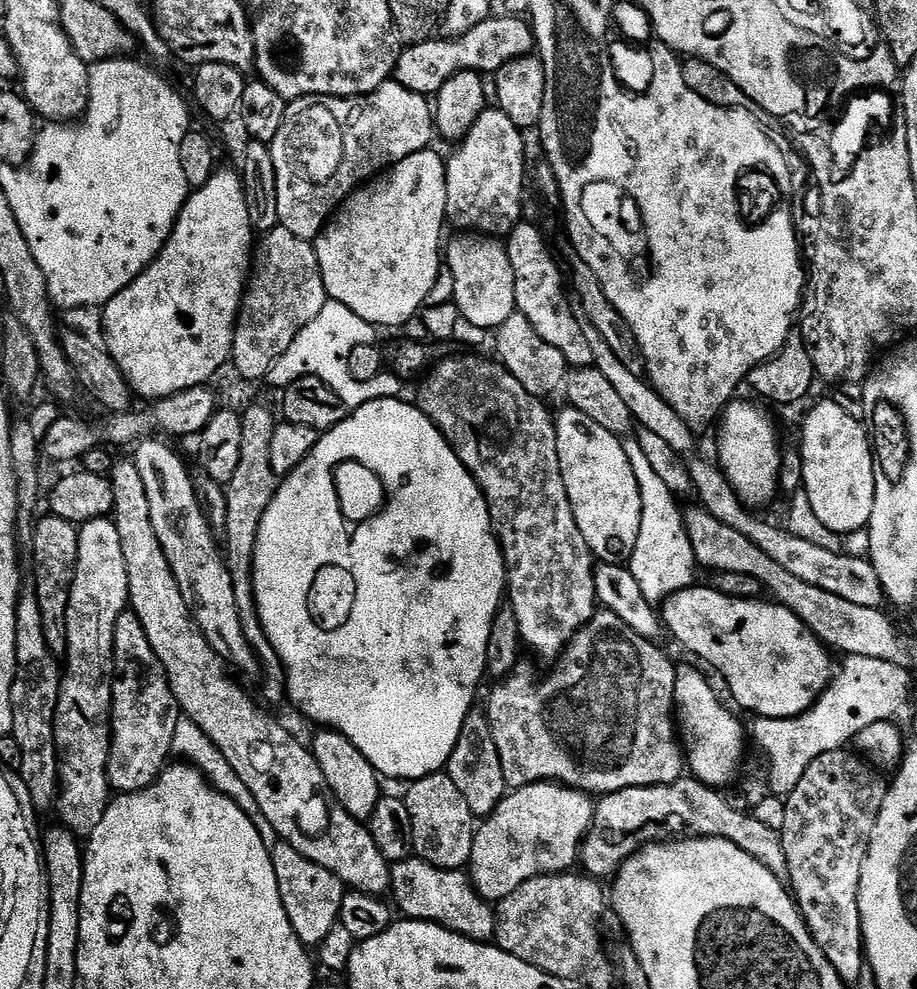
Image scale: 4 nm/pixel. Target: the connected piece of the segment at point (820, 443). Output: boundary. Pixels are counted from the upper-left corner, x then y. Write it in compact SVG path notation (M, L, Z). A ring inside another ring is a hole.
M832 398L821 399L817 404L810 410L808 416L803 417L802 430L804 433L798 436L798 443L801 450L802 456L802 480L803 487L802 491L806 494L810 500L811 509L814 510L815 517L829 530L839 534L847 534L852 532L858 532L867 529L868 523L870 522L870 514L874 510L874 462L872 461L872 441L870 439L870 432L863 423L856 421L854 418L850 418L846 411L842 410L841 406L835 404Z

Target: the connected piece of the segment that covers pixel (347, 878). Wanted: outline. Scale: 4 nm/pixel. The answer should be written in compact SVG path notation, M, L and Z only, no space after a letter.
M135 459L120 460L117 464L115 461L110 468L110 479L114 494L110 519L118 526L118 538L122 541L122 558L126 558L128 603L131 611L136 613L138 622L142 622L142 630L146 630L146 638L150 638L150 646L154 646L158 662L162 662L164 672L168 675L168 685L181 713L200 727L206 737L222 752L222 756L258 802L260 814L270 822L270 826L283 843L294 846L294 850L310 858L310 862L330 870L330 874L337 876L349 889L383 897L392 887L392 869L382 850L378 850L371 832L361 821L342 810L330 786L326 786L326 778L322 778L322 770L312 756L311 747L305 741L303 744L302 741L295 740L274 717L267 716L244 693L243 688L232 680L231 674L228 673L229 665L224 657L210 647L202 630L198 630L186 606L186 598L182 598L182 590L178 590L178 582L170 570L170 562L166 562L162 542L158 542L158 534L154 534L146 486L142 482L142 474L138 474Z

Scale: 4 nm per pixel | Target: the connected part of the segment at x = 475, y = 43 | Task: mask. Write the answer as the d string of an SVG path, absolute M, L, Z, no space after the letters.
M507 14L488 17L464 35L443 39L433 38L407 45L401 51L393 72L395 83L406 86L412 93L431 97L440 92L454 74L494 74L506 62L531 55L535 49L535 32L531 23L523 17Z

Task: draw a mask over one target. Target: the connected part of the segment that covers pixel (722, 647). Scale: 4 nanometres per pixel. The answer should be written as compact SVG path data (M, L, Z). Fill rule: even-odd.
M691 586L684 588L680 592L674 593L664 600L662 604L662 624L665 629L668 628L672 631L672 636L681 644L684 648L689 648L694 655L700 660L705 660L714 671L720 672L720 676L724 679L724 684L728 687L728 692L745 708L748 712L754 712L757 717L764 717L766 719L790 719L792 716L798 716L804 712L810 710L815 706L816 700L823 694L832 681L834 673L834 662L828 655L830 655L829 649L824 645L819 638L809 630L802 618L798 618L798 614L794 614L790 609L783 608L781 604L775 602L767 602L763 604L763 599L757 598L754 600L743 600L742 598L734 598L733 596L727 596L722 594L718 590L714 590L710 586L704 586L704 588L698 588L698 586Z

